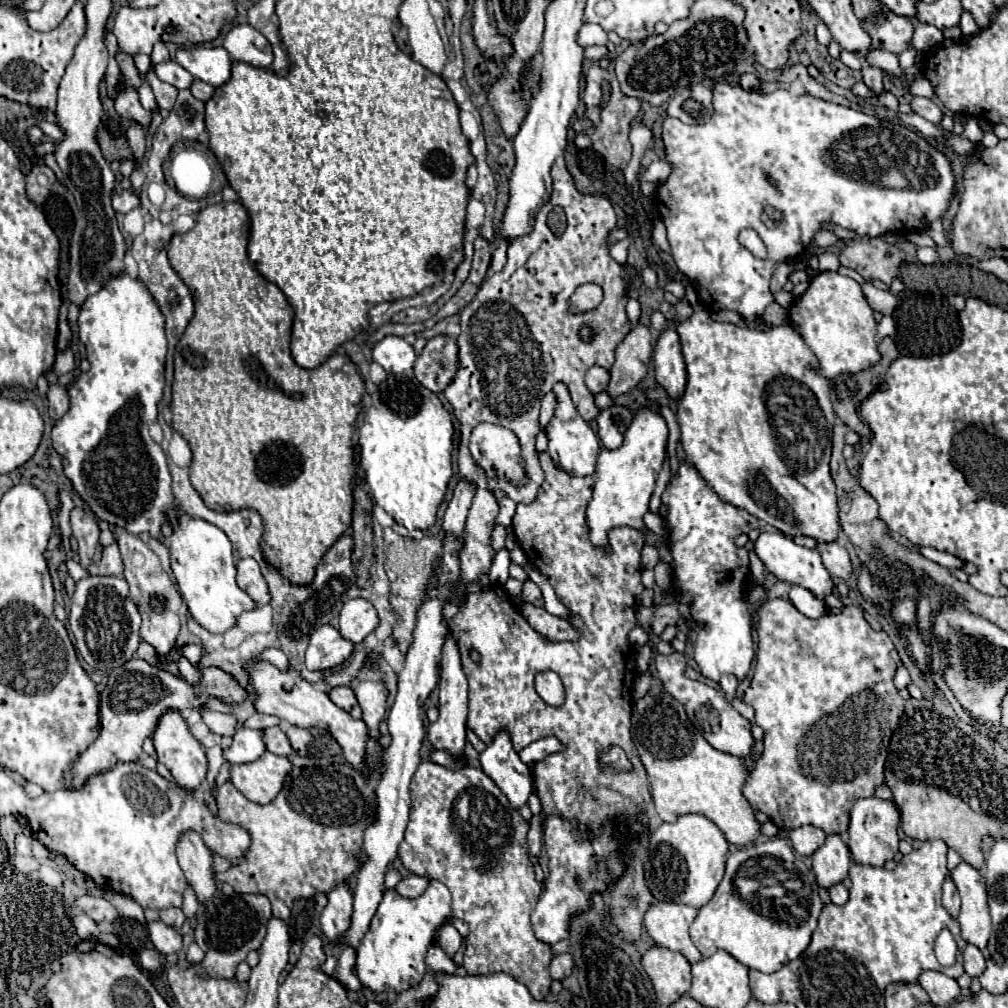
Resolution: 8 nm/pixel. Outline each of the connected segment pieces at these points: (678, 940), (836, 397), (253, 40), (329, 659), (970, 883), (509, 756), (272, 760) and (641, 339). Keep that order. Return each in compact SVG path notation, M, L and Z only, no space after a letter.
M653 902L645 914L645 930L659 946L685 954L685 958L693 964L701 960L701 952L689 938L689 926L695 916L697 908L691 908L687 904Z
M883 338L879 342L879 354L881 360L875 366L855 374L841 374L833 378L829 386L829 398L833 402L835 414L859 436L869 436L871 430L859 420L857 408L873 390L879 388L889 364L899 356L895 342L891 338Z
M249 24L233 26L223 38L223 48L233 60L247 62L251 66L267 68L273 62L271 44Z
M325 624L309 640L305 666L309 670L329 670L341 666L351 654L353 654L353 644L341 638L337 628Z
M961 862L955 870L951 870L951 880L955 882L961 896L961 912L957 918L961 924L961 936L965 942L983 950L991 934L985 880L981 872L967 862Z
M499 732L493 744L479 754L481 770L497 784L497 788L509 798L511 808L519 810L533 794L533 776L527 764L519 760L513 750L507 732Z
M265 752L259 760L231 766L231 782L255 804L269 804L281 790L285 776L291 772L287 758Z
M637 324L615 352L615 364L611 368L611 380L605 392L611 398L617 398L619 394L625 394L631 388L635 388L647 376L649 362L651 332L647 326Z

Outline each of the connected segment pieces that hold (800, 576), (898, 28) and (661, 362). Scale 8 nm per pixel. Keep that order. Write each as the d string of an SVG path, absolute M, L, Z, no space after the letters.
M761 532L759 538L755 540L755 554L761 558L761 562L765 564L765 568L773 576L777 576L779 580L783 580L787 584L805 586L807 590L811 590L819 598L825 598L829 592L833 592L831 576L825 570L819 552L817 550L807 550L807 548L795 544L791 538L783 536L781 532Z
M885 10L885 18L871 18L861 22L861 26L869 32L873 40L873 48L891 52L891 54L903 54L911 46L913 38L913 24L909 18L895 16L893 12Z
M671 326L659 336L653 362L657 382L667 390L667 396L673 402L679 402L679 396L683 396L683 388L687 386L687 370L683 368L679 336Z

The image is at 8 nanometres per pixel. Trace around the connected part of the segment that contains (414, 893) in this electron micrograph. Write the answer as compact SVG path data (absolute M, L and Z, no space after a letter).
M407 876L403 878L397 886L395 886L395 892L403 898L417 898L423 894L423 890L427 888L427 878L421 878L421 876Z

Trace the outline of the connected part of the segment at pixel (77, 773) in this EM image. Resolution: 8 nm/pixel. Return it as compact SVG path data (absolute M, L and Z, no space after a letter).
M131 658L127 664L115 668L109 674L107 688L101 692L101 732L99 738L77 758L77 764L67 780L67 788L83 788L91 776L99 772L111 770L117 762L135 762L141 756L143 740L151 736L155 730L157 718L163 710L183 710L183 708L199 708L209 698L223 698L227 702L239 702L245 698L245 690L223 670L219 668L205 668L201 678L201 696L195 694L195 688L187 684L183 678L177 678L157 666L147 664L141 658Z

